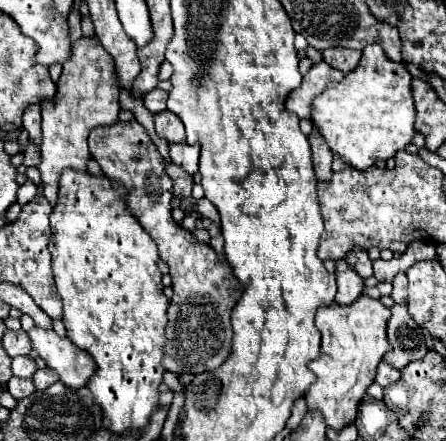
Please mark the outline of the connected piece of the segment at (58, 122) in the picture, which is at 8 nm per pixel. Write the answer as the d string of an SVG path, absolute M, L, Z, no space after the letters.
M92 37L80 39L72 45L72 57L64 63L60 81L56 83L56 95L42 105L42 161L38 171L42 175L44 197L50 205L56 205L58 179L64 167L86 171L90 161L88 135L94 127L114 125L118 121L118 85L112 57L106 49Z

